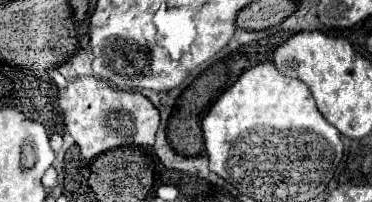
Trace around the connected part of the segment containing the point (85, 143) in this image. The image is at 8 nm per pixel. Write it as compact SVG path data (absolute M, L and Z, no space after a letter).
M78 76L68 80L66 88L56 96L56 108L66 130L78 144L82 160L86 162L120 146L154 146L154 136L160 124L160 112L146 96L140 92L116 90L94 76Z

